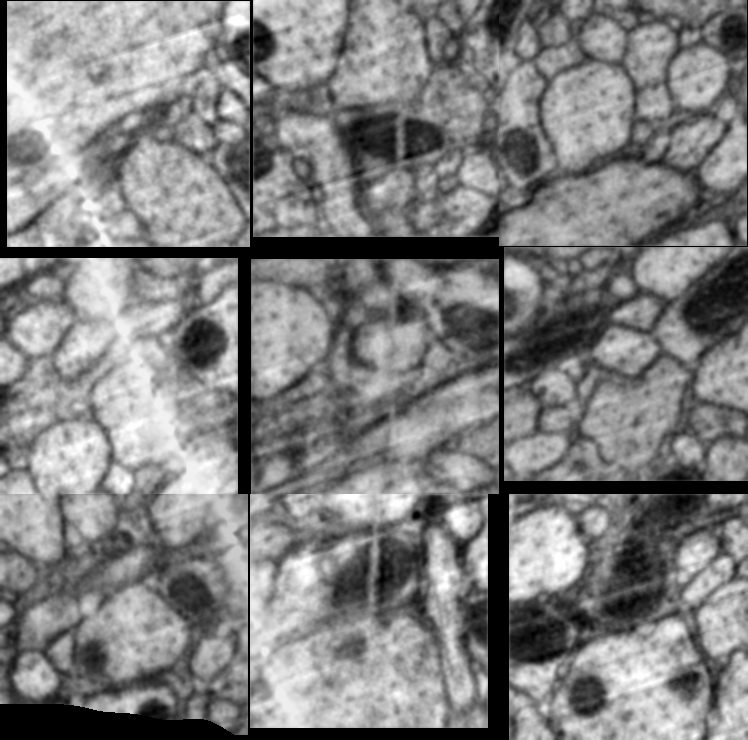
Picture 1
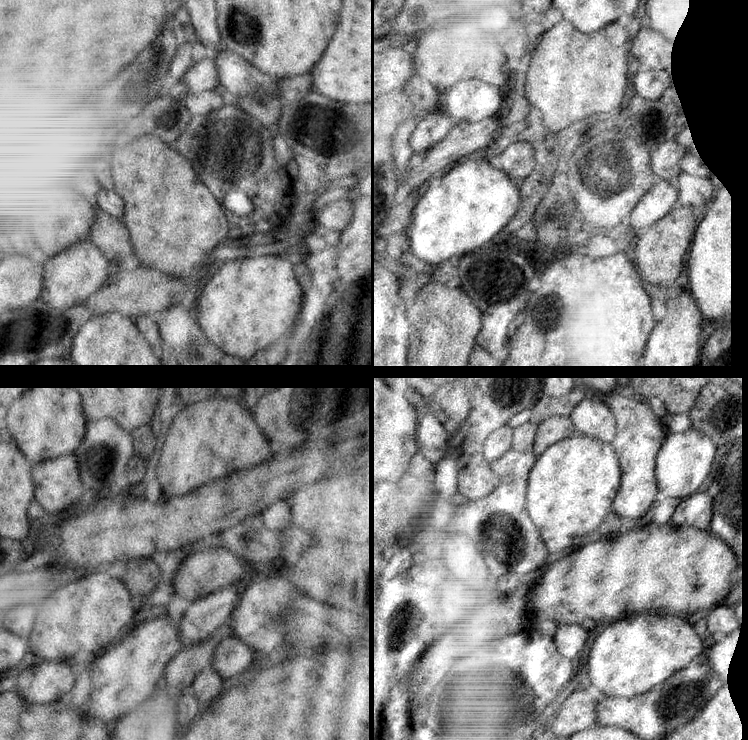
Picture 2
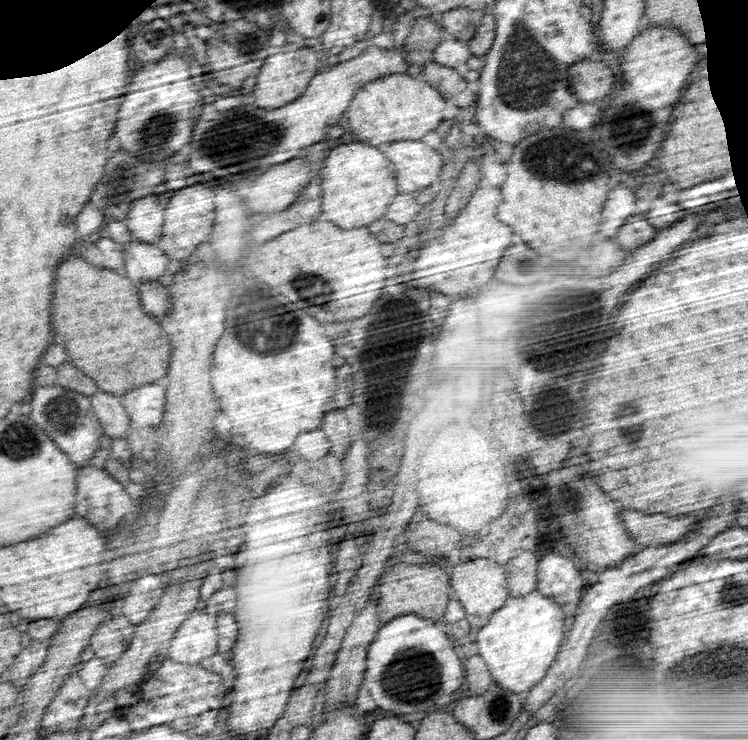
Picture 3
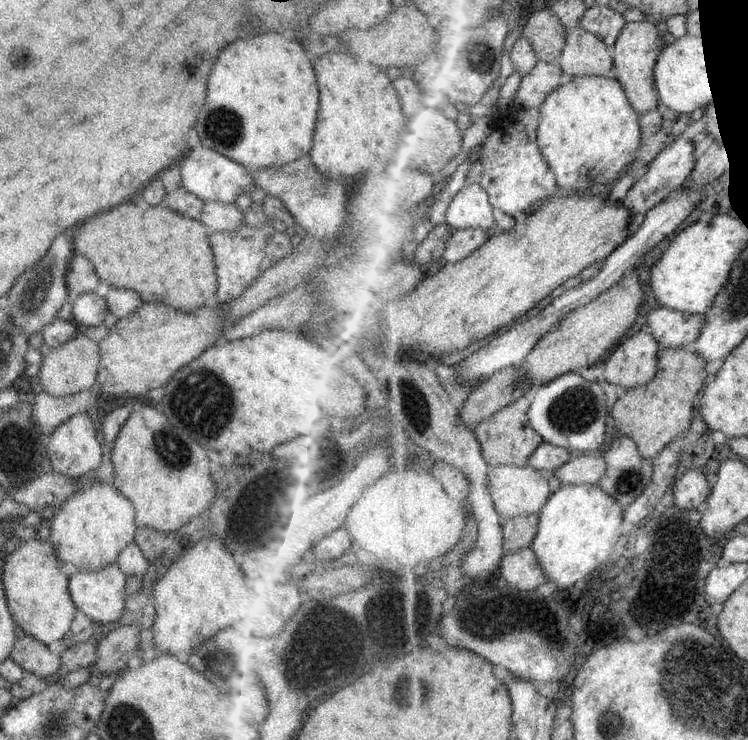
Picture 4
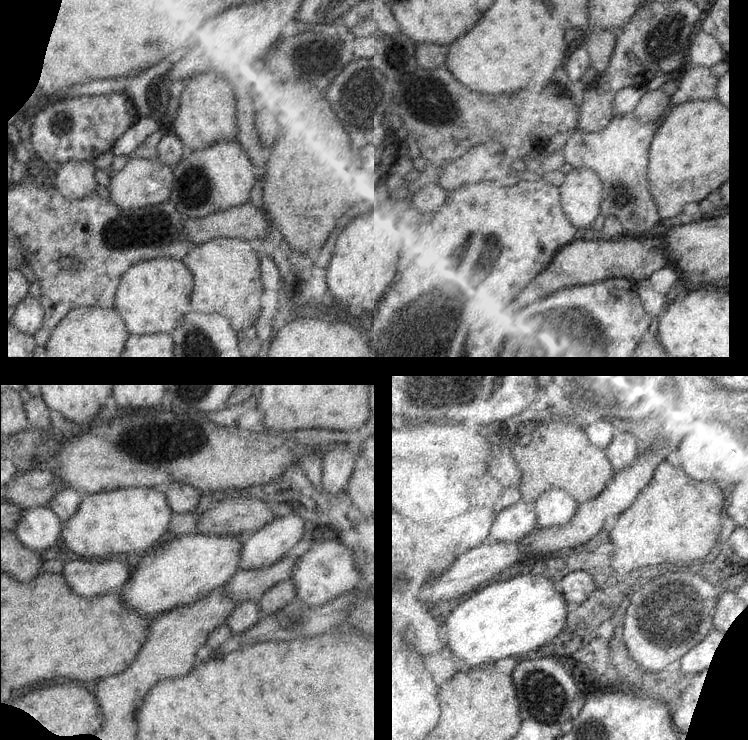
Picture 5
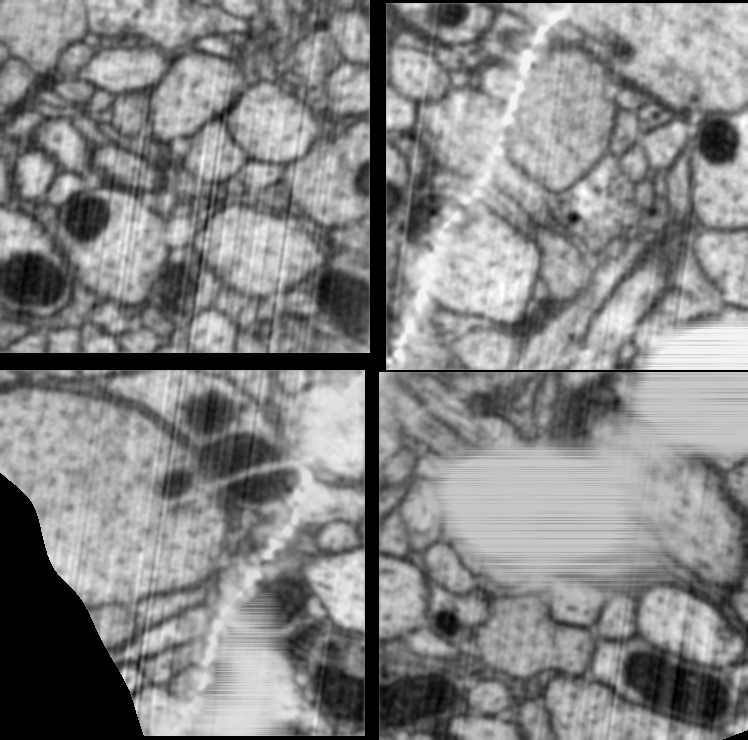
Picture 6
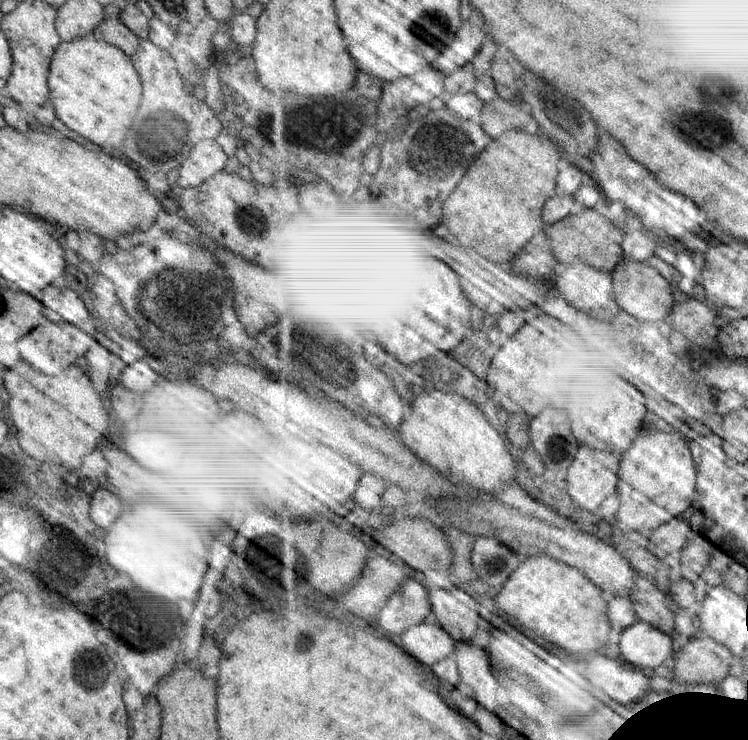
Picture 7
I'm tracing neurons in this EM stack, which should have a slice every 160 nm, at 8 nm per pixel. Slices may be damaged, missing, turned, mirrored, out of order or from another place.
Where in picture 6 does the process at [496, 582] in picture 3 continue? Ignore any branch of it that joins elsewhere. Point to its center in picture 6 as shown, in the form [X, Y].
[421, 512]

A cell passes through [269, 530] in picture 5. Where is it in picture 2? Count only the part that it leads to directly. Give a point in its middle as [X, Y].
[204, 616]

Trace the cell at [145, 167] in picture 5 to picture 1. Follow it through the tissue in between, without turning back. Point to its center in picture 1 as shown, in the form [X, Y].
[36, 331]

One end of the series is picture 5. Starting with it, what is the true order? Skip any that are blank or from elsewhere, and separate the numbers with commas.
5, 2, 7, 1, 6, 4, 3

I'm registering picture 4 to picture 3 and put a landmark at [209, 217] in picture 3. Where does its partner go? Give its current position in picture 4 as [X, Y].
[76, 386]

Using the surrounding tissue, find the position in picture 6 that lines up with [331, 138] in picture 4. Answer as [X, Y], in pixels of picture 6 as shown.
[732, 252]

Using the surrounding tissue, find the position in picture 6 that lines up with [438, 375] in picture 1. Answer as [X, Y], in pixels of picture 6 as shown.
[500, 428]

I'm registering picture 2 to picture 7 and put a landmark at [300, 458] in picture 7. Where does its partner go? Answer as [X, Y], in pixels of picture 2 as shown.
[352, 490]

